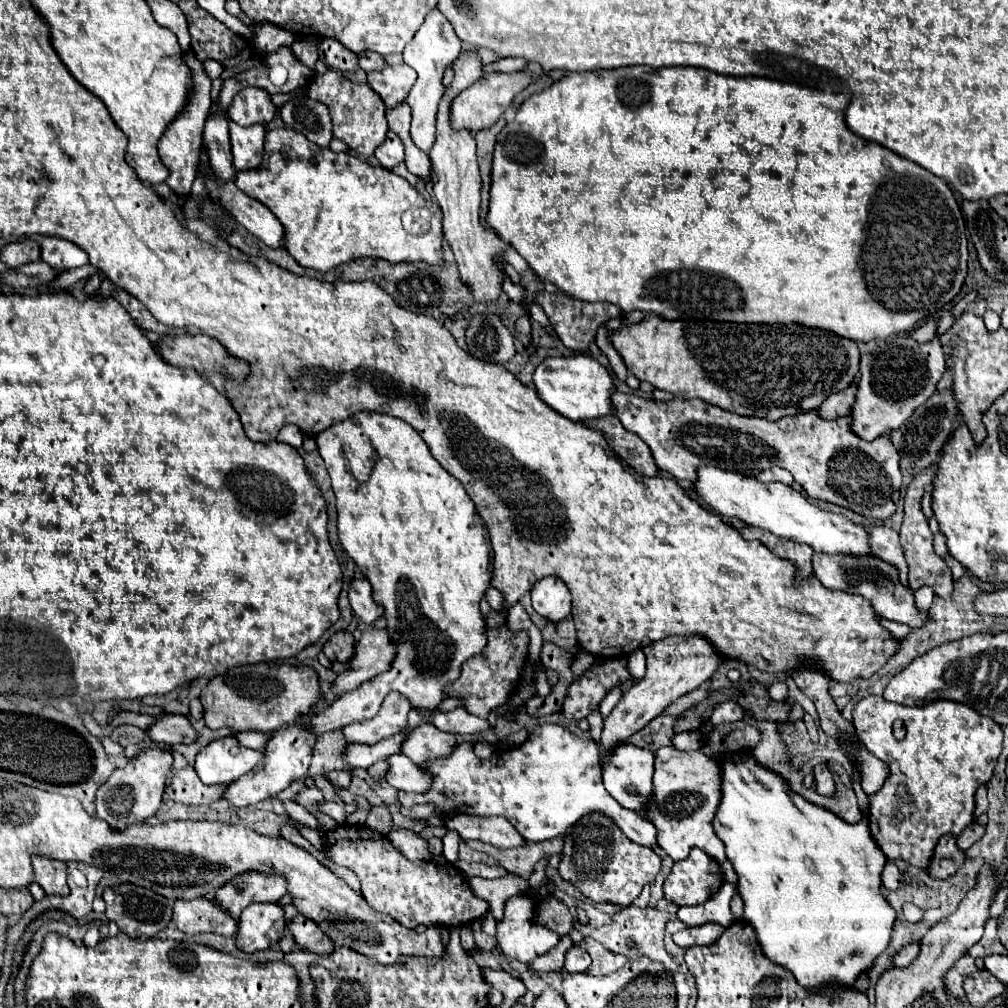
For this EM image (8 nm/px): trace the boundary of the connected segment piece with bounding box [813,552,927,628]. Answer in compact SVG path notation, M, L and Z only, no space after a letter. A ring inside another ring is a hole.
M815 552L815 572L813 572L821 584L829 590L847 590L851 594L859 594L867 598L873 606L873 610L893 622L903 622L911 628L919 628L927 622L927 612L917 612L913 602L913 590L905 588L899 582L899 570L895 568L895 576L887 576L883 568L871 568L871 564L859 564L859 560L851 560L849 556L819 556Z

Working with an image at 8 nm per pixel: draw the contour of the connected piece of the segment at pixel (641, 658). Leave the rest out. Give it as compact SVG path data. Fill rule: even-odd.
M636 650L628 657L627 668L629 674L635 679L640 680L645 675L646 658L643 650Z

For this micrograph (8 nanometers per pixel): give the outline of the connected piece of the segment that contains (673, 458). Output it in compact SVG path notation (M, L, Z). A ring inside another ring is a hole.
M615 392L615 408L619 408L617 418L621 424L643 438L657 466L673 478L695 482L701 466L721 466L745 476L755 476L763 470L761 466L775 464L789 470L809 498L825 500L877 520L891 518L897 510L903 484L899 452L889 436L879 436L873 442L859 438L851 430L849 414L825 420L817 410L811 410L769 422L755 416L739 416L699 398L659 402L623 392Z

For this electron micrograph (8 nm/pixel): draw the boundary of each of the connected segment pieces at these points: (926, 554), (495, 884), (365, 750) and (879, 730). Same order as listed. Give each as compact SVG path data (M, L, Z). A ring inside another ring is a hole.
M935 464L933 468L927 468L923 474L915 476L915 480L909 484L907 488L907 494L905 494L905 518L903 518L903 526L901 526L901 544L903 544L903 550L905 550L905 558L907 558L907 566L909 566L909 586L913 590L919 590L921 586L931 586L935 590L935 596L941 596L941 598L947 598L953 594L953 588L955 588L955 582L953 582L953 576L951 576L951 570L949 566L935 554L933 550L933 534L929 530L929 524L927 524L927 518L923 516L921 512L921 496L923 496L923 486L933 482L935 478Z
M509 874L509 876L497 878L497 880L471 878L469 886L471 886L471 892L475 892L477 898L481 898L489 904L489 912L493 914L497 921L500 921L504 916L505 902L515 894L527 892L529 882L519 878L519 876Z
M395 734L387 740L381 740L373 746L361 746L361 744L347 744L343 750L343 760L351 768L369 768L371 764L399 752L399 740L401 734Z
M865 696L855 704L853 710L853 726L857 730L857 736L861 736L861 744L875 754L879 760L883 760L889 768L889 776L883 784L883 788L871 796L869 806L869 826L871 834L877 842L877 846L883 850L887 860L905 860L911 866L927 868L929 856L933 856L933 848L937 840L943 834L959 836L967 828L967 824L973 822L973 808L975 808L975 790L985 784L993 776L995 762L1001 754L1001 742L1003 742L1003 730L1001 726L975 712L973 708L951 702L951 700L933 700L925 706L899 706L893 702L883 700L881 696ZM895 720L905 722L905 738L895 740L891 736L891 726Z

